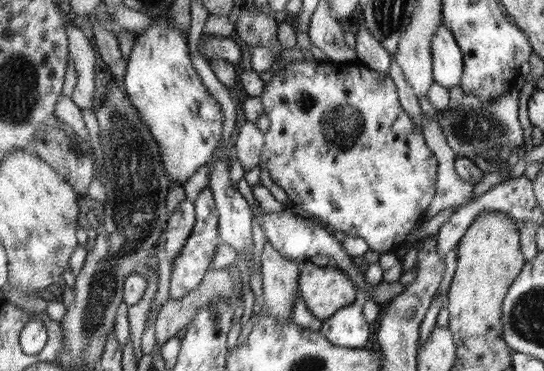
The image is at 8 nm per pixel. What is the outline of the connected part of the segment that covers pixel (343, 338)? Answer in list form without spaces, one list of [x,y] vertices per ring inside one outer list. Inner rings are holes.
[[[358,295],[353,304],[341,308],[333,317],[321,322],[319,331],[329,343],[345,349],[364,349],[369,342],[369,324],[361,314],[365,297]]]

